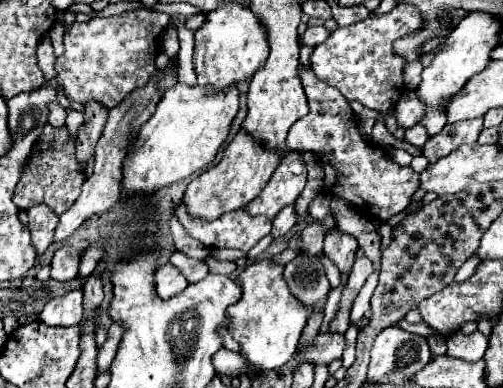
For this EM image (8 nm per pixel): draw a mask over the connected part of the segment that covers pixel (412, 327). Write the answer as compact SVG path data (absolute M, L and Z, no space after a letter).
M403 318L401 321L397 323L397 325L408 332L411 332L426 338L433 334L433 330L424 321L421 321L417 324L410 324Z

